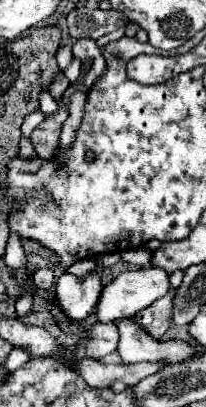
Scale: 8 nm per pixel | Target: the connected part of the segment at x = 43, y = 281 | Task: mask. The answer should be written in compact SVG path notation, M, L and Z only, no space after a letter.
M47 267L37 269L37 271L33 273L33 283L35 283L37 289L41 289L41 291L49 291L49 289L53 287L53 283L55 283L55 275L53 275L53 271L47 269Z

